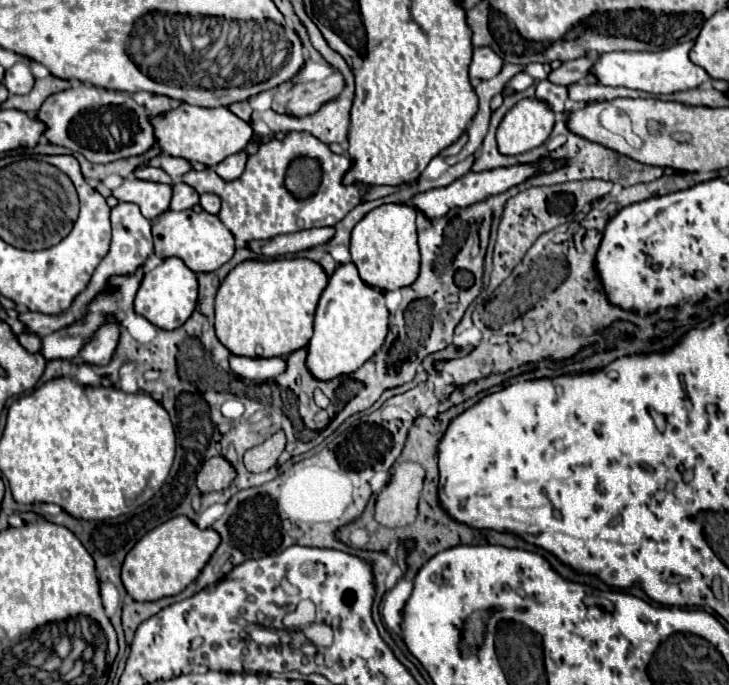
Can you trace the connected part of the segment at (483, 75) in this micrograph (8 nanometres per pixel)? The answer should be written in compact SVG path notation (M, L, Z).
M474 48L474 56L470 64L470 78L488 80L500 72L502 64L504 62L500 60L500 56L492 52L490 48Z

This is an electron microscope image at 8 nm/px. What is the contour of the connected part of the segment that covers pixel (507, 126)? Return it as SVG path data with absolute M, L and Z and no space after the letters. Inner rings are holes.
M538 98L520 100L500 122L496 140L498 150L506 156L516 156L538 148L546 142L554 126L554 112Z

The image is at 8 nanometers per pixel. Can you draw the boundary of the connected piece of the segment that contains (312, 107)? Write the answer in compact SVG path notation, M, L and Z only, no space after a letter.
M334 72L320 82L296 82L290 90L280 90L272 100L272 110L288 116L310 116L344 90L344 76Z

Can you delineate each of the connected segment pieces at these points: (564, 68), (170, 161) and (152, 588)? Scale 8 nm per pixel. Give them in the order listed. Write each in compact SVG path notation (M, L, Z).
M576 58L576 60L568 60L564 62L560 68L552 70L548 80L554 82L554 84L576 84L580 80L584 80L588 76L588 68L592 68L592 58Z
M160 154L160 156L152 158L148 164L156 166L156 168L162 168L170 176L182 176L182 174L186 174L192 168L188 160L174 158L174 156L168 156L168 154Z
M176 516L148 532L126 556L122 564L122 582L126 592L138 602L154 602L182 592L200 576L204 564L220 544L220 534L212 528L200 530L186 516Z

